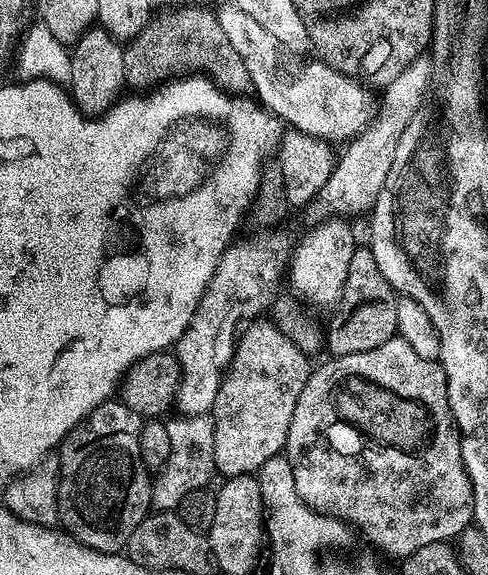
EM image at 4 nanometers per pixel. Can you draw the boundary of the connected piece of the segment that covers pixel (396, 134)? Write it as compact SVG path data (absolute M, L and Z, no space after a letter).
M423 56L402 70L400 75L383 89L382 100L376 114L367 125L365 123L359 129L358 134L351 137L349 141L351 143L344 154L341 158L339 155L333 165L324 189L325 195L328 194L332 201L366 211L373 207L375 200L378 199L380 188L384 186L384 180L387 179L393 157L396 156L400 136L427 97L429 79L430 59Z

